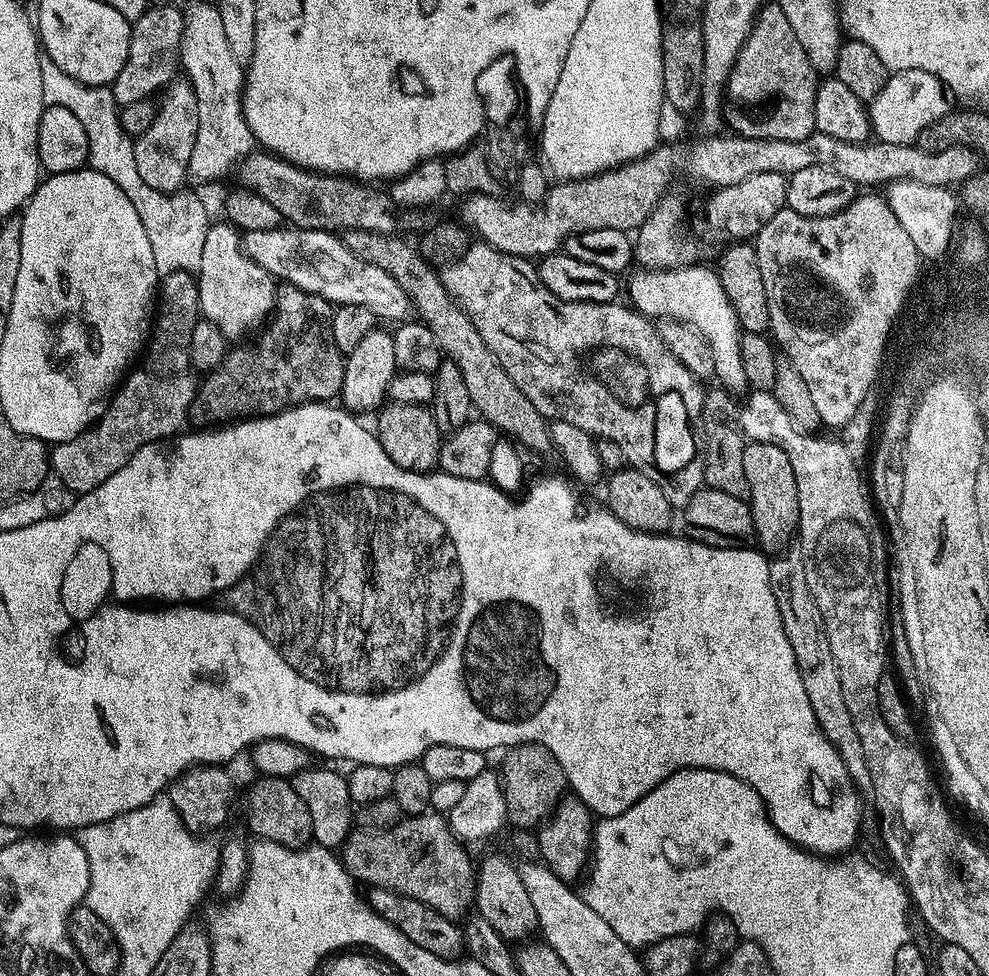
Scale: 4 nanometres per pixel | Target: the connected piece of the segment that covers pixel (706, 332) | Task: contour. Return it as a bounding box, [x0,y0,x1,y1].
[626,267,748,390]

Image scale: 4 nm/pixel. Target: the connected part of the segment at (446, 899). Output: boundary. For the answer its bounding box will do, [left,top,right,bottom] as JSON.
[342,814,476,922]

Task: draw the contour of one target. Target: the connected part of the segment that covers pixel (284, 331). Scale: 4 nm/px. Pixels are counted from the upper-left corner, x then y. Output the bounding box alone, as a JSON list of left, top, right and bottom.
[188,283,346,426]

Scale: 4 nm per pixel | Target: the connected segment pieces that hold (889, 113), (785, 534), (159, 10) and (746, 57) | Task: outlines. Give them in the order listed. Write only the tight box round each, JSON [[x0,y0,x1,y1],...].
[[867,70,950,144],[742,440,800,554],[111,4,184,106],[722,2,818,140]]

